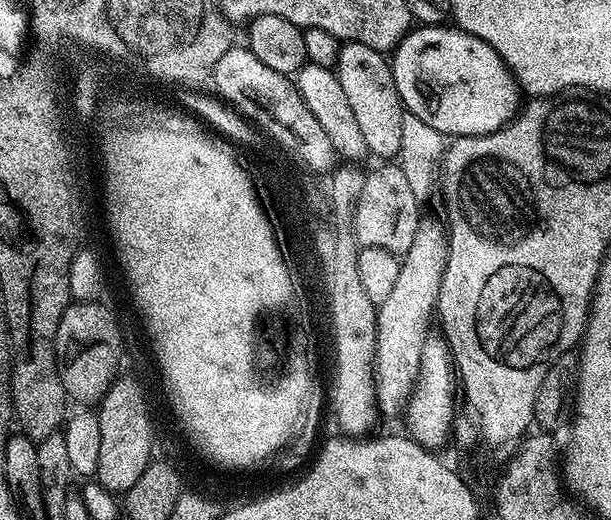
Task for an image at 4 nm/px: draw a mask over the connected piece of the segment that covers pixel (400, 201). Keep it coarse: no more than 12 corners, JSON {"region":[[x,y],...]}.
{"region":[[403,169],[366,174],[353,231],[403,256],[423,218]]}

